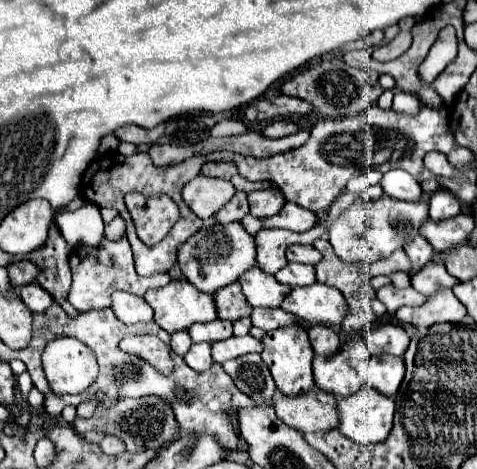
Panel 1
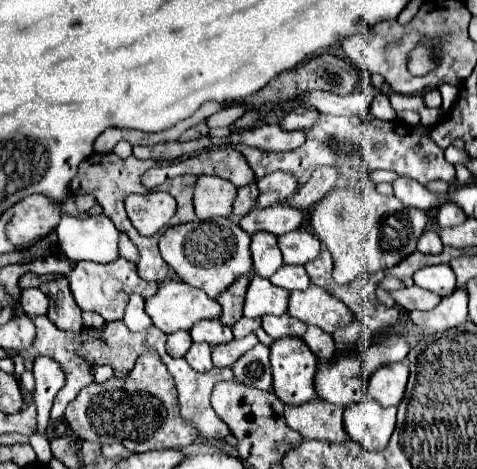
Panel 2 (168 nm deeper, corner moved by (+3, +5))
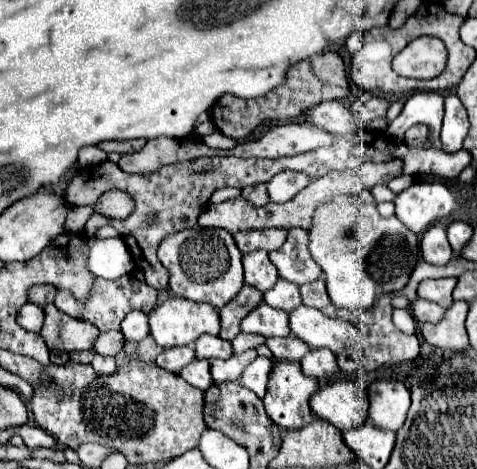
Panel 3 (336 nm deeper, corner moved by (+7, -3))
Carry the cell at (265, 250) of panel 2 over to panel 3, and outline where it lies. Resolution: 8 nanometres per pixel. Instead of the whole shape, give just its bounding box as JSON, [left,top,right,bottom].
[243,250,279,292]

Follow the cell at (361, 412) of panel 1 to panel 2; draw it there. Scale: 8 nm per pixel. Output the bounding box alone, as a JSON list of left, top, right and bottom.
[343,398,397,452]

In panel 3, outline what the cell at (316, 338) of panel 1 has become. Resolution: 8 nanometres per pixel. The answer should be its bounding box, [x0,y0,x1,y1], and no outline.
[301,348,339,380]

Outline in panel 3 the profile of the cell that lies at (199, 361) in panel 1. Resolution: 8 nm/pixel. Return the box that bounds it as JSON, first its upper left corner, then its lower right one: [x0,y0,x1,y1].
[181,358,213,390]

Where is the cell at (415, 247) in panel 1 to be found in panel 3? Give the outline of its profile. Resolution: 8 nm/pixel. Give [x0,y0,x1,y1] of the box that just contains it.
[421,224,453,266]

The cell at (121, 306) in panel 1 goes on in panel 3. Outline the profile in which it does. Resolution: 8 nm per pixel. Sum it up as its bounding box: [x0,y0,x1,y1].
[121,310,149,342]

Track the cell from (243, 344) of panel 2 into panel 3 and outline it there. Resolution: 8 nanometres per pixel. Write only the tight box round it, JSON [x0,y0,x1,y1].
[211,348,257,382]

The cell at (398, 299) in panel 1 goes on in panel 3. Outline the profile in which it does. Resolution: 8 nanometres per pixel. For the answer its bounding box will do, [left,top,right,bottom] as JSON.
[411,298,445,322]

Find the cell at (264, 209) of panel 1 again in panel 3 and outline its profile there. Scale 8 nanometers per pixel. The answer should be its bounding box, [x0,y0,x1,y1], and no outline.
[267,172,311,204]

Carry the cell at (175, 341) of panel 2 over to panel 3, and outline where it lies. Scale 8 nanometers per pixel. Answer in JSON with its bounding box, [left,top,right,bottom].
[157,346,195,374]

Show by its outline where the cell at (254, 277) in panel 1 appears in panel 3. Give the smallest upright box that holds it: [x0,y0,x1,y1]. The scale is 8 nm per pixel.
[241,302,291,338]

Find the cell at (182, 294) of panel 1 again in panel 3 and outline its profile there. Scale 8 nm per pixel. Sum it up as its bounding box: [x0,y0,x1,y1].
[149,296,219,348]

